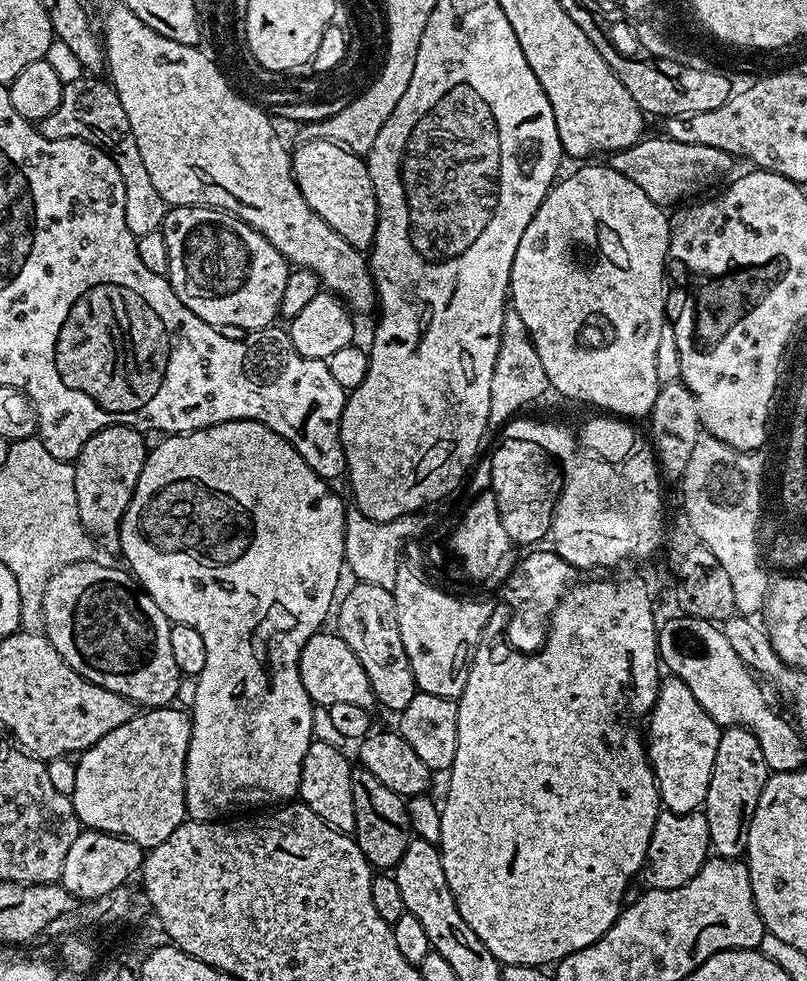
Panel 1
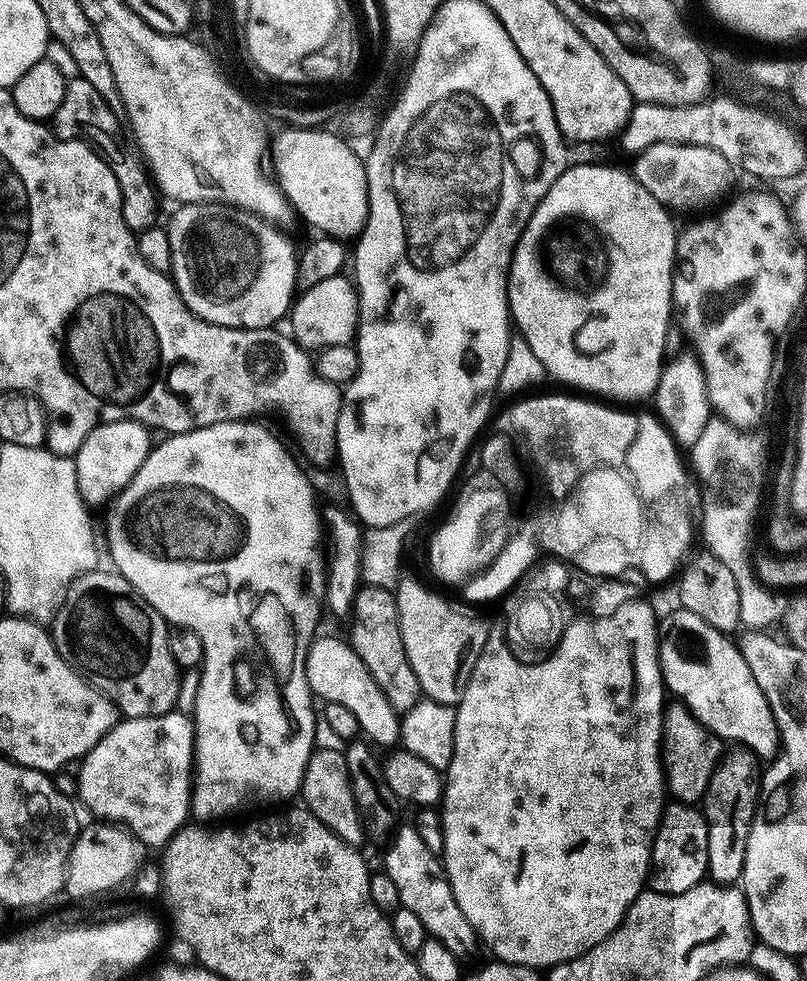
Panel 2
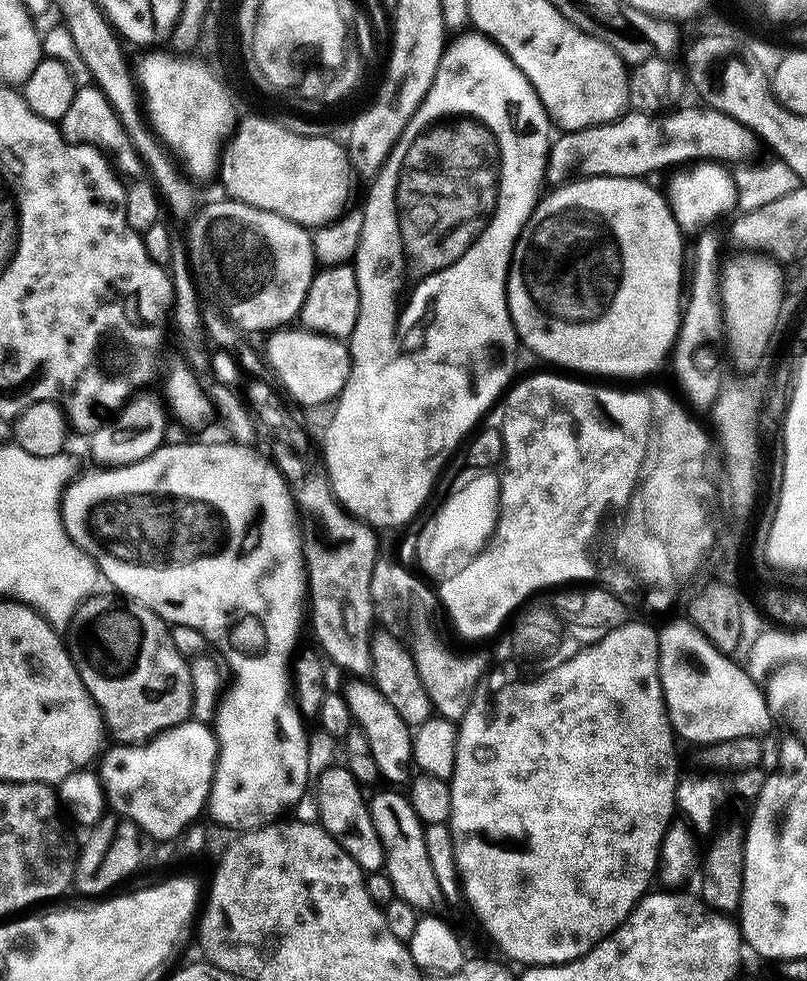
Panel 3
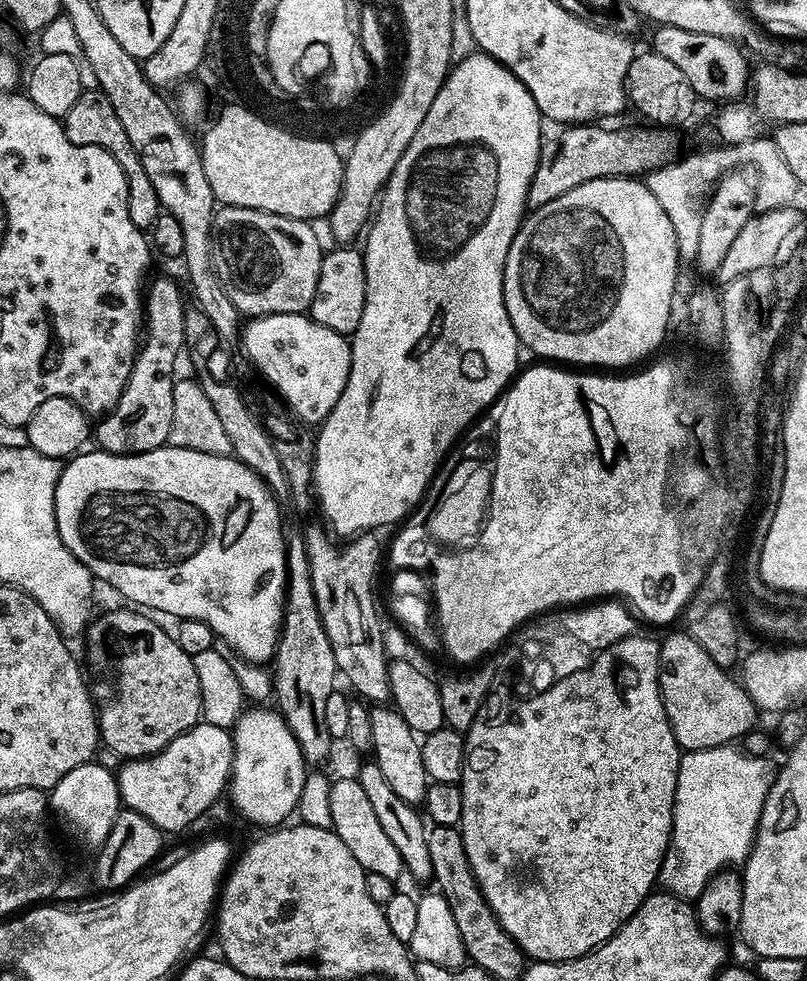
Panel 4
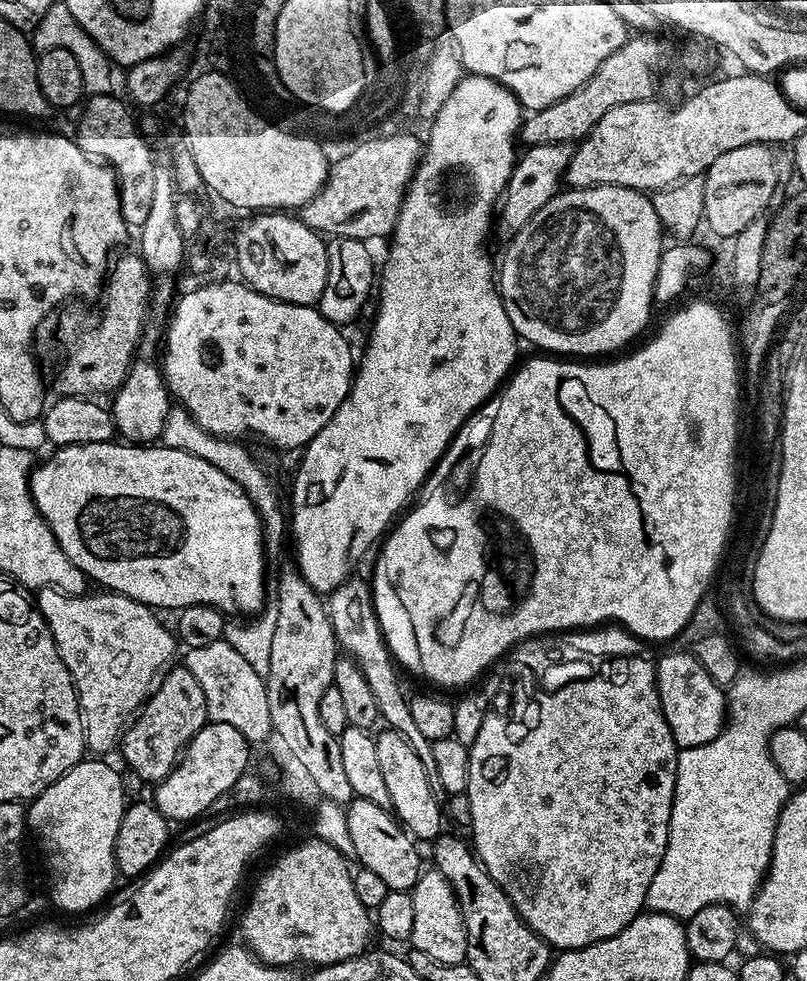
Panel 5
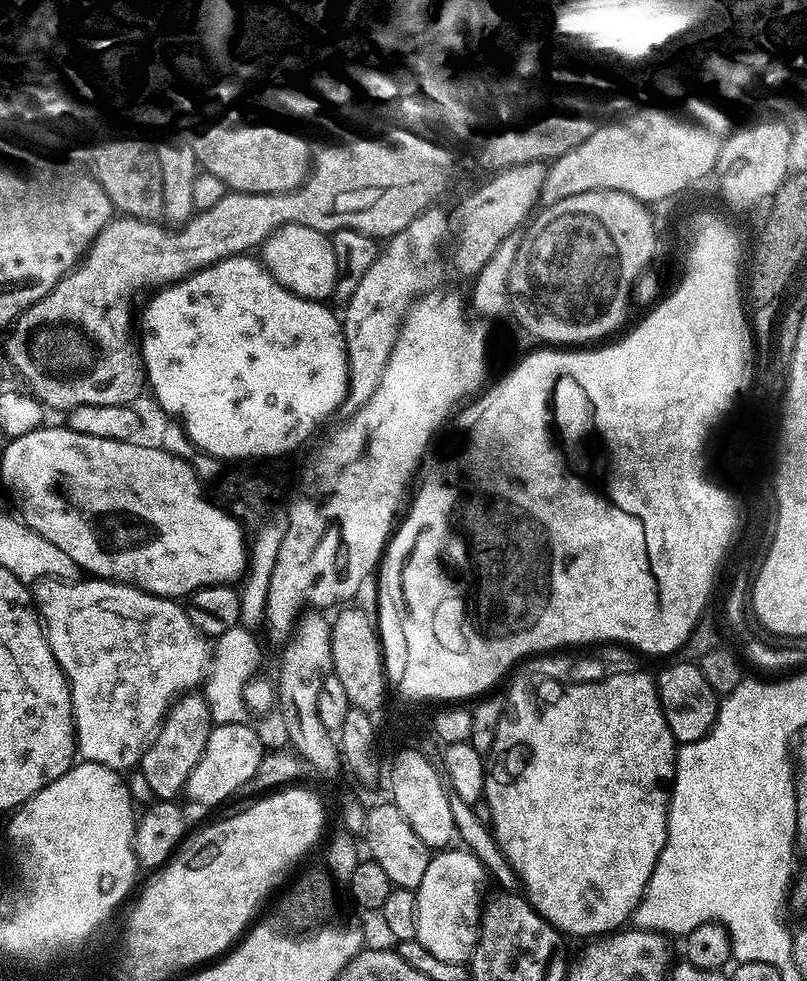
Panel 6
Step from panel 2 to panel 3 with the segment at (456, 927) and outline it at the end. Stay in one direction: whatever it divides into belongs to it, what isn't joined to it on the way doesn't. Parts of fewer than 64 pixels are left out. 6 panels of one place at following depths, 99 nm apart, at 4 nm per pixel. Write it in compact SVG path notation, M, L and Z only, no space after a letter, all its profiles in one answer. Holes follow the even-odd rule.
M388 791L392 792L380 792L370 800L372 820L384 851L383 871L387 872L399 899L410 902L410 906L421 913L431 913L442 904L444 895L438 886L438 878L434 878L434 866L430 866L430 858L426 858L424 824L403 791Z

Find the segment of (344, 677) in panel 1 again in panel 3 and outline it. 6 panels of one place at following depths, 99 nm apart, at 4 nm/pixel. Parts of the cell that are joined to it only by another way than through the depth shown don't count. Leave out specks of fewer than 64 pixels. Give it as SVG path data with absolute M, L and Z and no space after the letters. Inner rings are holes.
M352 678L352 681L342 688L342 695L350 706L353 721L370 742L370 750L374 754L374 760L378 762L381 777L392 783L389 785L400 786L404 779L409 779L408 764L410 768L413 763L410 726L402 722L402 718L398 718L398 710L394 710L394 706L386 702L386 698L378 691L376 685L367 679Z

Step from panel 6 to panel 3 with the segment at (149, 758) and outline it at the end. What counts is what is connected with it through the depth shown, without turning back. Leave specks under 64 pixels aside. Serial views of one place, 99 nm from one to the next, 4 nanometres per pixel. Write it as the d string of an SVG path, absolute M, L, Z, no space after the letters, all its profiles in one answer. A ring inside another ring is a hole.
M111 591L102 592L87 596L76 607L66 629L66 647L86 690L100 707L104 727L111 739L124 744L143 742L151 739L161 729L170 728L193 715L189 661L178 654L178 650L174 650L166 621L154 614L154 610Z

